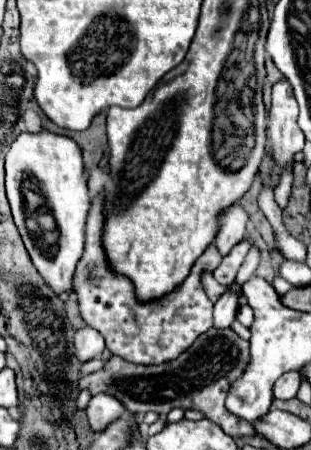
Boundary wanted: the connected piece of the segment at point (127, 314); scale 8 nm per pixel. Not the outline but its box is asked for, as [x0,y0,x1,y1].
[75,196,221,366]

